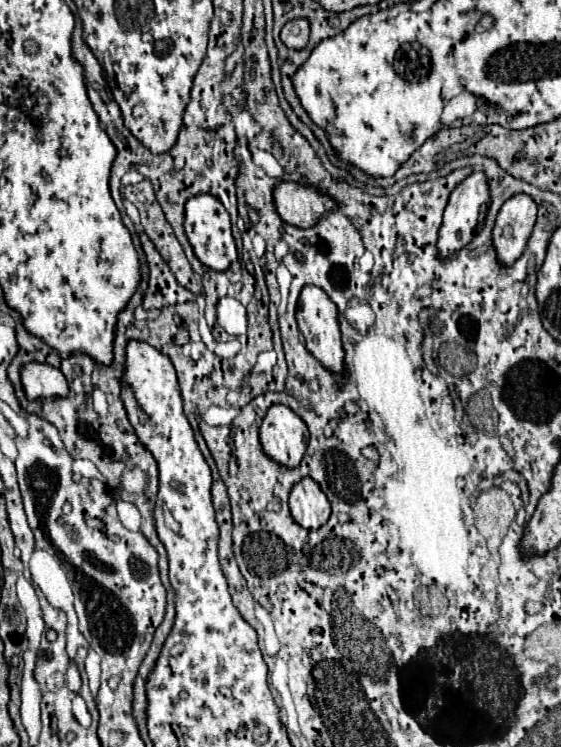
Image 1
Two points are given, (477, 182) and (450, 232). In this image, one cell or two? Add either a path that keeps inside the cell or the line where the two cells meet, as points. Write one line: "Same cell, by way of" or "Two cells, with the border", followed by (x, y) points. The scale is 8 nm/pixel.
Same cell, by way of (472, 192)

